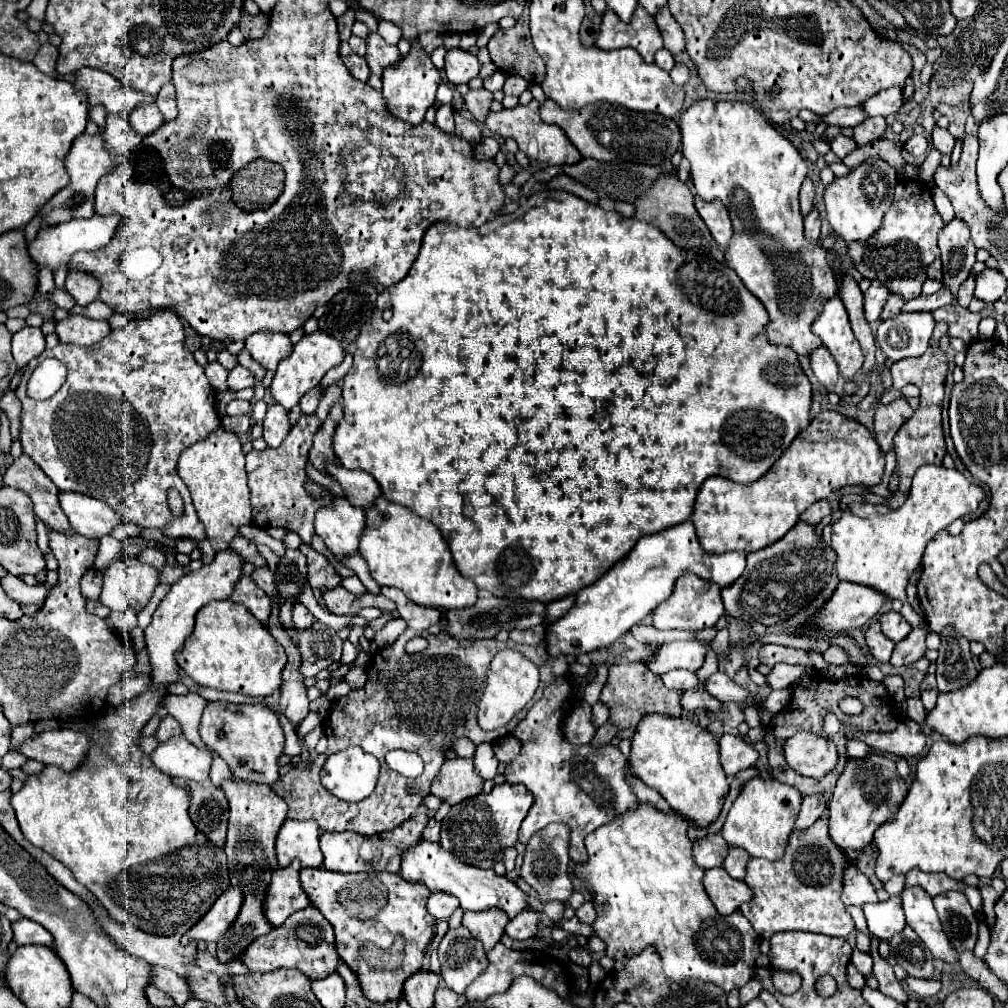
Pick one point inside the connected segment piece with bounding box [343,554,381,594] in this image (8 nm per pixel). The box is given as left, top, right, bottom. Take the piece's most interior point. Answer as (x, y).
(356, 563)

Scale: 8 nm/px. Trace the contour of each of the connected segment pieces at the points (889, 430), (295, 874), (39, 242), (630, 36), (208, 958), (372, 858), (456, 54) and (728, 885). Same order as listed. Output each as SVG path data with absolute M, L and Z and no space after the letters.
M899 398L891 404L877 404L875 408L875 438L883 452L893 448L893 438L899 428L913 416L913 408L907 404L905 398Z
M293 860L293 864L289 864L287 868L277 868L273 872L271 888L265 898L267 920L273 926L283 924L293 912L303 910L311 904L311 900L307 900L307 894L299 884L299 870L299 860Z
M95 214L93 218L87 218L87 220L81 220L81 218L79 220L69 220L69 222L57 224L57 228L51 226L47 230L39 230L37 238L29 246L29 256L33 258L33 262L39 268L51 268L53 272L57 268L69 270L69 260L75 252L81 252L81 250L89 252L89 250L103 248L111 240L119 222L121 222L121 216L117 216L117 214L113 214L113 216L97 216Z
M637 6L629 24L623 24L615 12L607 10L603 14L601 32L595 42L601 50L617 50L617 48L635 48L647 62L653 62L653 54L663 48L661 32L651 14L645 8Z
M197 950L197 964L203 970L219 976L219 980L223 980L223 984L233 984L233 976L227 972L227 966L221 964L209 950Z
M417 814L415 818L407 820L403 826L395 828L393 832L385 832L383 836L363 836L357 832L323 832L321 834L321 852L325 856L323 866L333 872L343 872L343 874L355 874L355 872L399 872L399 856L405 846L413 844L415 840L421 838L421 832L427 824L425 814Z
M453 48L445 56L445 68L443 70L445 70L445 76L451 84L461 84L461 82L467 84L471 78L477 76L479 62L469 52Z
M723 868L707 870L703 878L703 886L713 906L719 910L719 914L735 912L743 902L749 902L753 896L753 892L747 888L743 880L735 880L727 876Z

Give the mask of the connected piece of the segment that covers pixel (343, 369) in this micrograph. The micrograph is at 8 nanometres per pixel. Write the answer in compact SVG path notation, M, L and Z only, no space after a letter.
M347 354L345 360L343 360L339 366L335 366L335 368L331 368L331 370L327 372L327 376L321 380L321 388L323 388L323 392L325 392L331 384L337 384L337 382L349 372L349 368L351 368L351 360L353 360L353 356Z

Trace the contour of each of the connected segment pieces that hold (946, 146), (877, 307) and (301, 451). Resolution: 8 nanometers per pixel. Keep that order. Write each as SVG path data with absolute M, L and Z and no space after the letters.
M939 126L933 128L933 146L941 154L949 154L953 150L953 144L955 144L955 138L947 130L941 130Z
M871 280L871 286L865 292L865 318L869 322L879 320L879 314L885 306L887 298L889 298L887 288L883 288L883 284L879 284L879 280Z
M301 416L299 422L289 430L287 438L279 448L267 448L267 450L251 450L247 454L247 476L249 476L249 490L251 490L251 506L253 506L253 524L261 528L279 526L291 532L297 532L305 544L311 542L313 536L313 520L315 512L323 508L323 504L331 504L331 496L311 496L305 488L309 474L307 474L307 462L309 462L309 450L313 444L313 436L319 430L319 418L313 416Z

